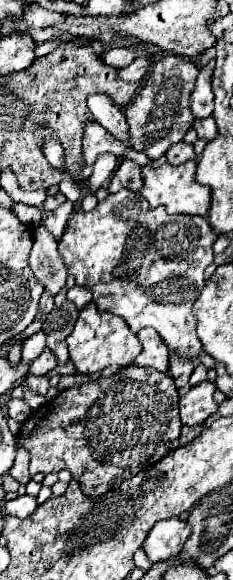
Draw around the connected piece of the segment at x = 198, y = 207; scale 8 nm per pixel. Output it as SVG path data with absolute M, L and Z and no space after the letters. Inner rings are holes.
M186 161L182 165L160 165L160 167L144 167L142 179L144 185L140 189L140 195L150 203L150 207L164 205L168 213L182 213L182 215L200 215L204 217L210 207L210 189L196 183L194 179L196 173L196 161Z

